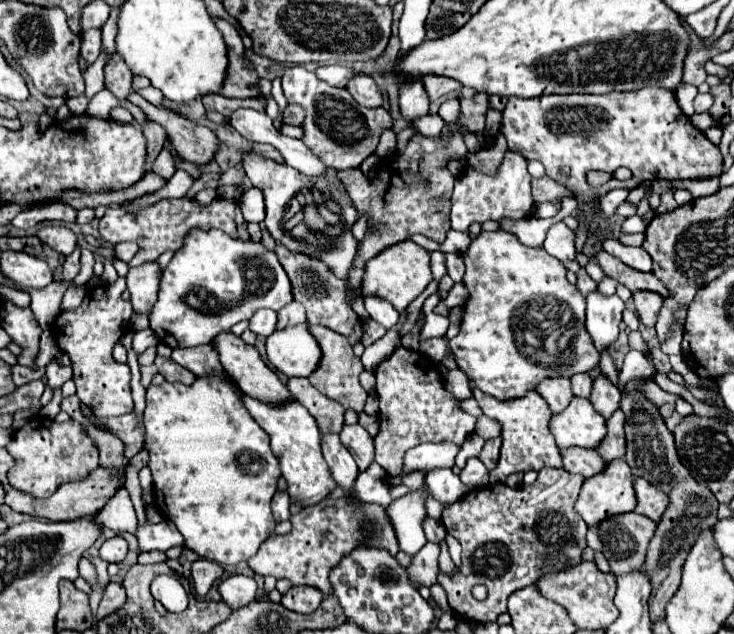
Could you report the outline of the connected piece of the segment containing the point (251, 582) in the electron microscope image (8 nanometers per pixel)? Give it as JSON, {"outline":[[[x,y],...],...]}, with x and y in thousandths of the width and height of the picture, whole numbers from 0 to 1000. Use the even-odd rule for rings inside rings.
{"outline":[[[317,907],[317,910],[309,910],[298,920],[298,935],[309,954],[315,954],[317,961],[326,961],[347,945],[350,916],[345,910]]]}

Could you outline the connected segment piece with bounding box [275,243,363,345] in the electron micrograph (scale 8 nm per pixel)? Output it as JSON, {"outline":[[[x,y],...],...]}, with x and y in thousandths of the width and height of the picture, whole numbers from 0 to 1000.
{"outline":[[[380,383],[375,390],[375,399],[377,399],[388,431],[394,434],[399,472],[410,475],[418,491],[418,509],[440,513],[451,522],[459,522],[459,525],[470,528],[478,544],[489,541],[492,528],[495,528],[495,516],[492,516],[492,503],[486,500],[486,494],[470,475],[470,443],[456,437],[454,431],[448,431],[448,421],[440,412],[432,412],[429,405],[416,405],[413,399],[399,399]]]}

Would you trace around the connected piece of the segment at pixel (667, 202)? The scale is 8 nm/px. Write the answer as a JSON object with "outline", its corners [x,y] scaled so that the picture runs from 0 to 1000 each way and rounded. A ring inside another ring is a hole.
{"outline":[[[906,301],[901,304],[901,323],[892,330],[892,336],[906,336],[906,333],[917,333],[922,326],[920,314],[917,314],[917,304],[914,301]]]}

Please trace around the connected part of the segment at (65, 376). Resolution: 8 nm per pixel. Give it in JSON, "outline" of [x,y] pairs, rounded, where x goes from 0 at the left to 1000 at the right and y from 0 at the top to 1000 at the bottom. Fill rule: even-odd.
{"outline":[[[72,569],[72,573],[67,573],[67,576],[61,579],[64,607],[67,607],[69,614],[83,614],[83,607],[97,598],[97,588],[99,588],[97,579],[86,579],[86,576],[80,576],[78,569]]]}

